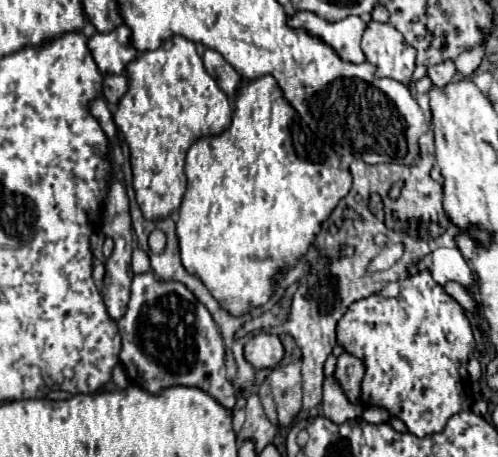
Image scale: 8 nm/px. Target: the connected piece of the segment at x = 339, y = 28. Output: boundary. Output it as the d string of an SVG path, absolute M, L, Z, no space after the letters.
M296 11L290 15L292 27L306 27L310 35L320 37L324 43L328 43L344 61L350 63L362 63L366 57L360 49L360 39L364 33L366 23L356 17L342 19L340 23L324 23L318 15L312 15L308 11Z

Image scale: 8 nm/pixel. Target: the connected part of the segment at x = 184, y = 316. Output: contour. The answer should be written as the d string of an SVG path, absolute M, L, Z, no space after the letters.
M152 273L136 275L132 299L124 319L118 323L122 337L120 363L132 385L150 393L172 385L188 385L206 391L222 407L234 409L236 391L226 377L226 347L220 327L210 311L178 281L160 281Z

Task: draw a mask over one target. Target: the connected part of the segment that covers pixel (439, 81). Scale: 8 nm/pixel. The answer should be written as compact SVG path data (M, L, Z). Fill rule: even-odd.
M446 59L446 61L438 63L438 65L432 65L428 69L428 77L438 87L444 87L446 83L450 83L454 79L454 75L456 75L456 67L454 67L454 63L450 59Z

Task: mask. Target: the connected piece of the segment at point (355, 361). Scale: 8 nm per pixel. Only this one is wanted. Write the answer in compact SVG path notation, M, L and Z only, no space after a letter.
M344 353L338 357L338 363L336 363L336 379L342 387L342 391L346 393L348 401L358 405L360 403L360 383L364 379L364 373L366 373L366 363L350 353Z

